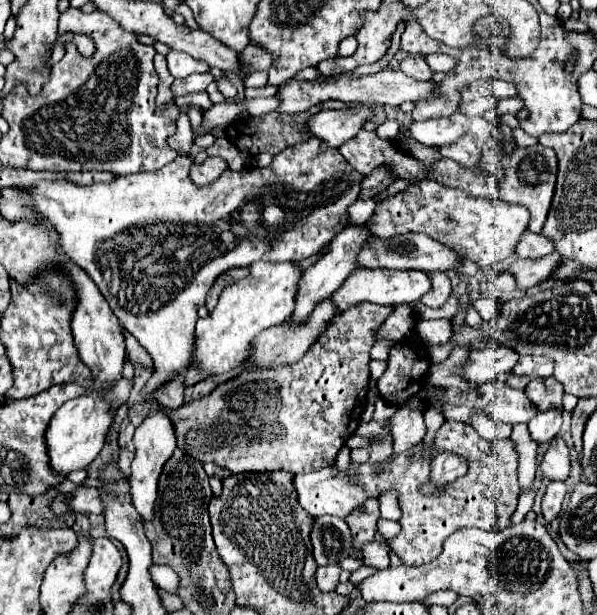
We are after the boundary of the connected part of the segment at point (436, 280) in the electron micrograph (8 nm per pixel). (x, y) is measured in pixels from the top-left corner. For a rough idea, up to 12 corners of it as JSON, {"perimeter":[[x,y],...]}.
{"perimeter":[[430,272],[432,288],[422,296],[430,308],[448,300],[452,286],[444,272]]}

